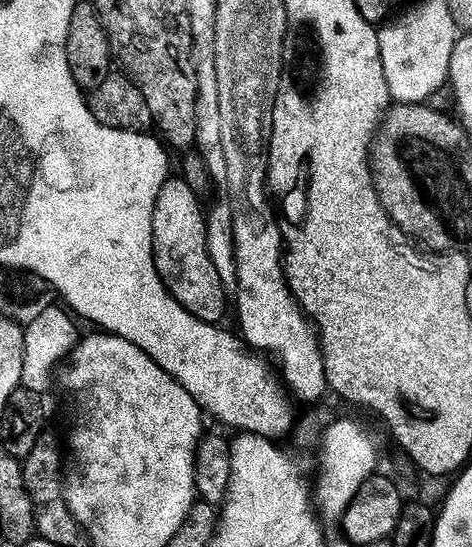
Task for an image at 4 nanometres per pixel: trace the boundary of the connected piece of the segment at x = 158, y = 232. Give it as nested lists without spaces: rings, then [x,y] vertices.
[[[180,175],[162,180],[153,208],[153,262],[166,289],[178,303],[204,321],[217,319],[225,309],[226,289],[211,263],[205,238],[203,205],[193,194],[194,186]]]

